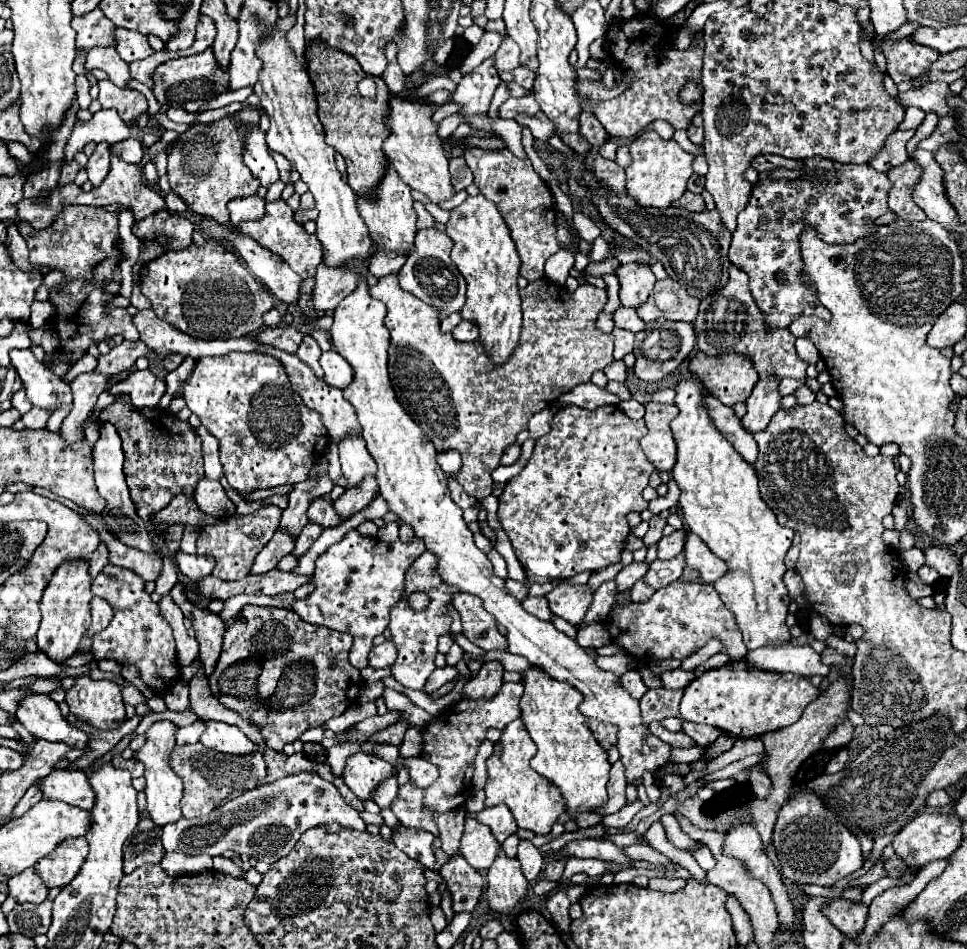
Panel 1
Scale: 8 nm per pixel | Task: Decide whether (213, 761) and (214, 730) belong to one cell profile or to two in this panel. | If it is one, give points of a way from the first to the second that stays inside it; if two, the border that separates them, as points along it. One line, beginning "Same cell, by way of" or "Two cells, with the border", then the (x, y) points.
Two cells, with the border (200, 742), (205, 745), (205, 748), (210, 748), (212, 749), (212, 751), (222, 752), (224, 753), (224, 755), (254, 755), (254, 753), (258, 749)

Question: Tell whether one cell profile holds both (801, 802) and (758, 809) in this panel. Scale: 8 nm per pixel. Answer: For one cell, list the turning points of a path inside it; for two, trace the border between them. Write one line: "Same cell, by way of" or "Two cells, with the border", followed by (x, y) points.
Two cells, with the border (772, 842), (773, 828), (775, 827), (779, 810), (793, 795), (793, 791)

